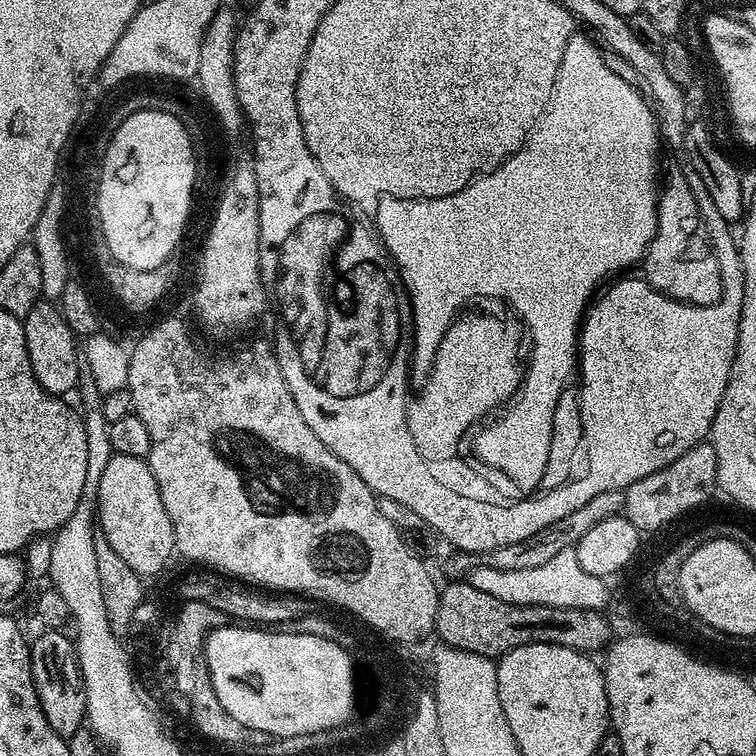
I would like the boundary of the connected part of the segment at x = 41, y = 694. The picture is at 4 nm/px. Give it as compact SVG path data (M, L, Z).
M44 630L41 633L41 636L36 641L33 639L30 644L34 686L38 702L42 706L42 714L46 714L46 722L50 722L50 730L67 738L85 727L88 715L84 679L76 657L76 645L71 635L63 636L63 631Z

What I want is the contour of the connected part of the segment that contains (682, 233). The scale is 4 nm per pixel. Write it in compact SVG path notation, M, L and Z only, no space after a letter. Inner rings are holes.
M680 172L670 173L665 180L663 177L656 206L656 233L644 253L642 276L651 288L657 288L672 300L714 306L724 296L722 261L712 246L710 228L700 213L693 185L688 185L688 176Z

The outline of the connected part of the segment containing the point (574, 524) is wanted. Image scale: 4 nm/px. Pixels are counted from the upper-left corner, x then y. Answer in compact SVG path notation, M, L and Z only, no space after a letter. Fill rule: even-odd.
M623 488L602 490L602 494L590 498L590 502L584 503L581 508L573 510L571 514L566 514L566 518L561 518L559 522L554 522L554 526L546 526L546 530L538 530L538 534L525 536L522 542L514 542L511 546L493 548L487 553L487 563L498 570L528 570L530 566L543 566L546 562L550 562L550 558L562 554L562 550L575 548L582 534L587 534L593 526L606 522L606 518L621 515L624 510L624 493Z

